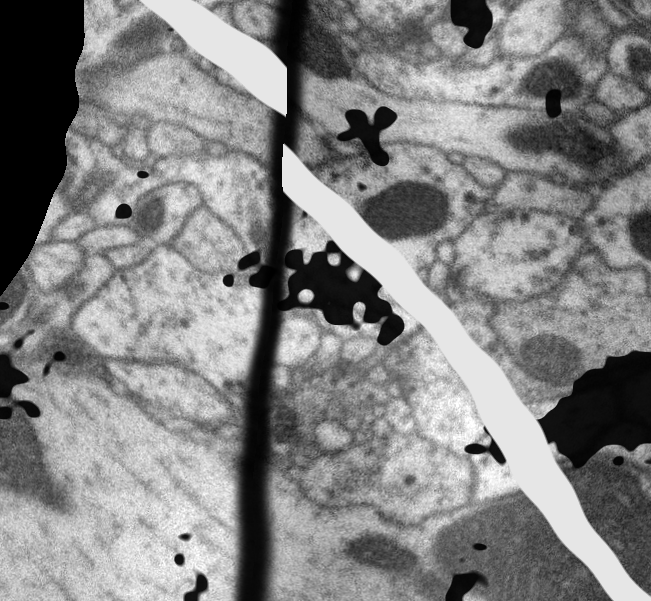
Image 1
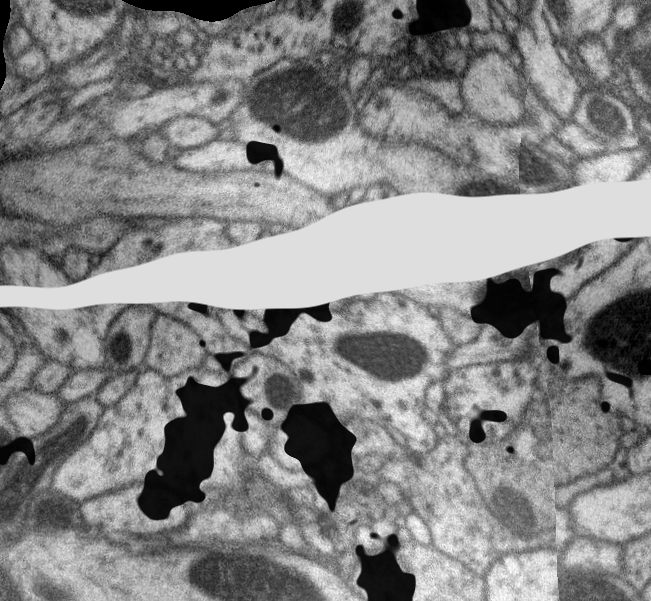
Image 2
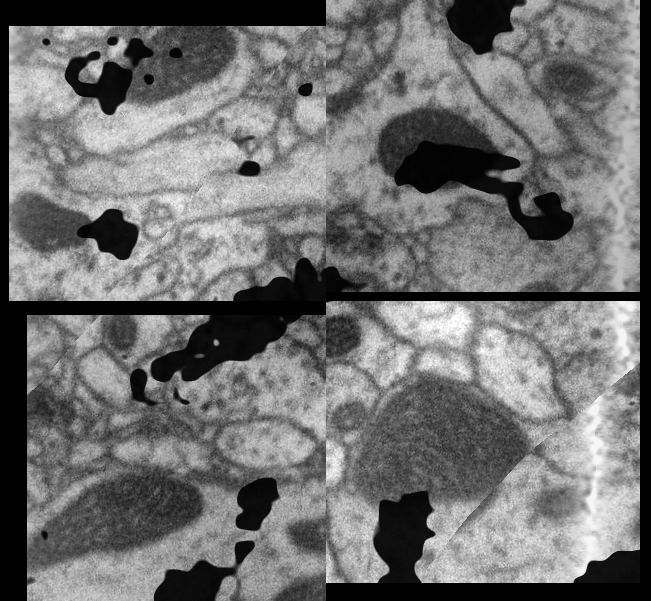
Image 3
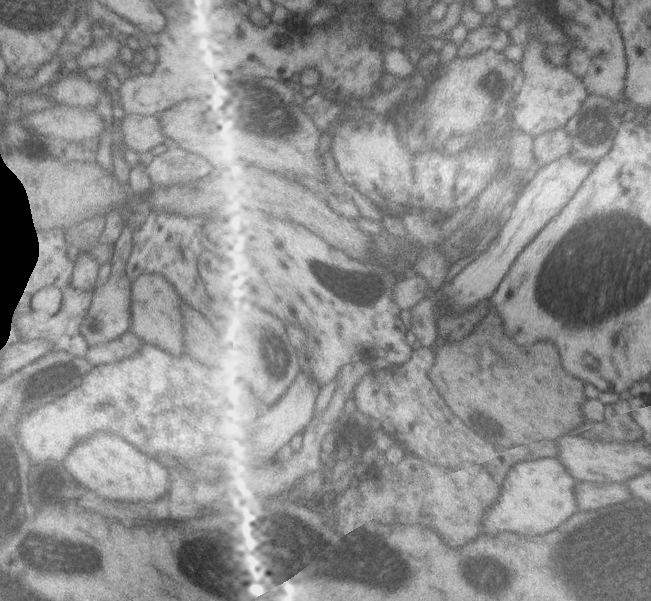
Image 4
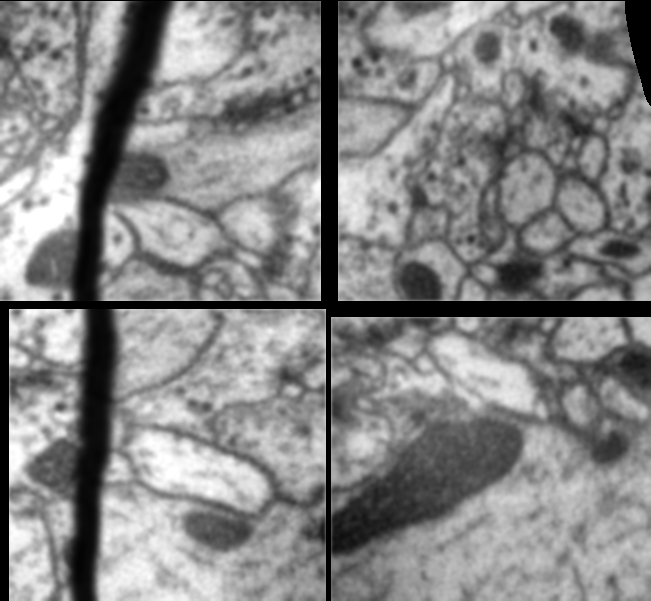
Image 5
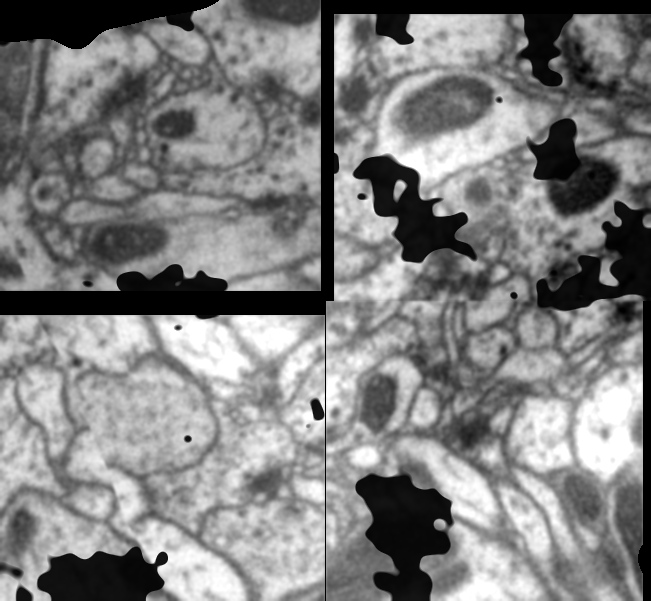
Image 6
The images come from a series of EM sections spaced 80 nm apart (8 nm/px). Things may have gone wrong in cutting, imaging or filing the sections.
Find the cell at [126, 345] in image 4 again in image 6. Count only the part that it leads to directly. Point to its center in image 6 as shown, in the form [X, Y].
[487, 350]

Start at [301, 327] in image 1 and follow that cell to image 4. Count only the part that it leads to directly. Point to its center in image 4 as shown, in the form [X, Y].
[276, 426]

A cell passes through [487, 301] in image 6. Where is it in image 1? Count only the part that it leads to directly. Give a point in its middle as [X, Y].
[208, 244]

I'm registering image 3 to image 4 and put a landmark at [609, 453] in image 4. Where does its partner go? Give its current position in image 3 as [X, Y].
[442, 313]

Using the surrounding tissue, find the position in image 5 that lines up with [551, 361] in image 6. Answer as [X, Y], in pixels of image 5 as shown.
[613, 244]

